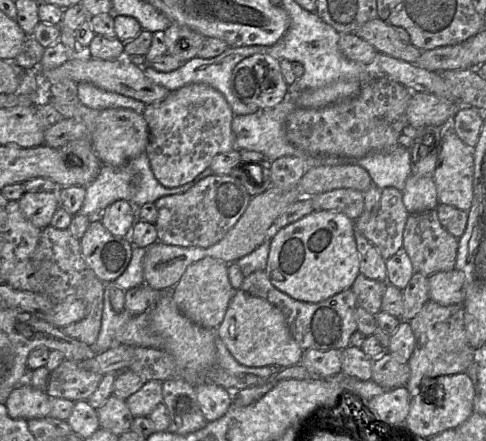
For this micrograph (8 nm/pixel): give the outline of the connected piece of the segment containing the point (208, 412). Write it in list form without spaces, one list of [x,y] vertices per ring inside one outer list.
[[[201,384],[195,387],[197,401],[207,422],[221,418],[232,404],[229,390],[214,384]]]

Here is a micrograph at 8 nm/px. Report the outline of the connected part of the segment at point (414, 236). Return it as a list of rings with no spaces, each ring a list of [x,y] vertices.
[[[436,209],[409,215],[404,228],[402,248],[411,260],[414,273],[419,272],[429,277],[455,269],[458,239],[441,225]]]

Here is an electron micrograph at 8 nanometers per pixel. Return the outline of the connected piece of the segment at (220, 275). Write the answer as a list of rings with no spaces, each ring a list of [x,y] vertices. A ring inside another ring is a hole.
[[[205,257],[190,265],[172,289],[172,297],[179,311],[193,323],[217,329],[226,314],[235,290],[229,281],[228,263]]]

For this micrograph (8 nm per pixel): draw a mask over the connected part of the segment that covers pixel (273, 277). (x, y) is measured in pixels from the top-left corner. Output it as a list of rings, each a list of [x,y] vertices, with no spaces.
[[[314,211],[302,219],[273,231],[265,272],[271,284],[291,298],[319,303],[350,289],[360,274],[355,223],[341,212]]]

